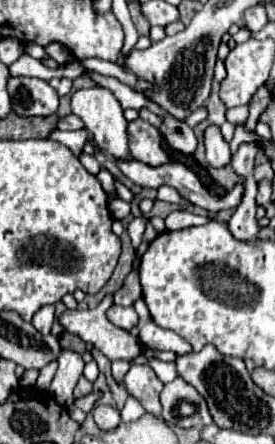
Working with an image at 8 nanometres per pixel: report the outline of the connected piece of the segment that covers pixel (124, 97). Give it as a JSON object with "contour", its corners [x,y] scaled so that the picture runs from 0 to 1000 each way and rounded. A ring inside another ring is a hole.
{"contour":[[[316,160],[316,173],[345,178],[360,191],[389,196],[389,200],[396,200],[396,205],[425,218],[425,227],[440,232],[440,241],[447,241],[447,245],[462,245],[462,241],[476,241],[476,245],[513,245],[513,241],[535,241],[542,250],[556,250],[556,255],[571,255],[571,259],[607,259],[607,250],[600,250],[600,245],[585,245],[564,227],[535,223],[527,214],[498,214],[491,205],[469,205],[469,196],[455,196],[433,178],[411,178],[411,173],[375,173],[375,169],[345,164],[345,160]]]}

